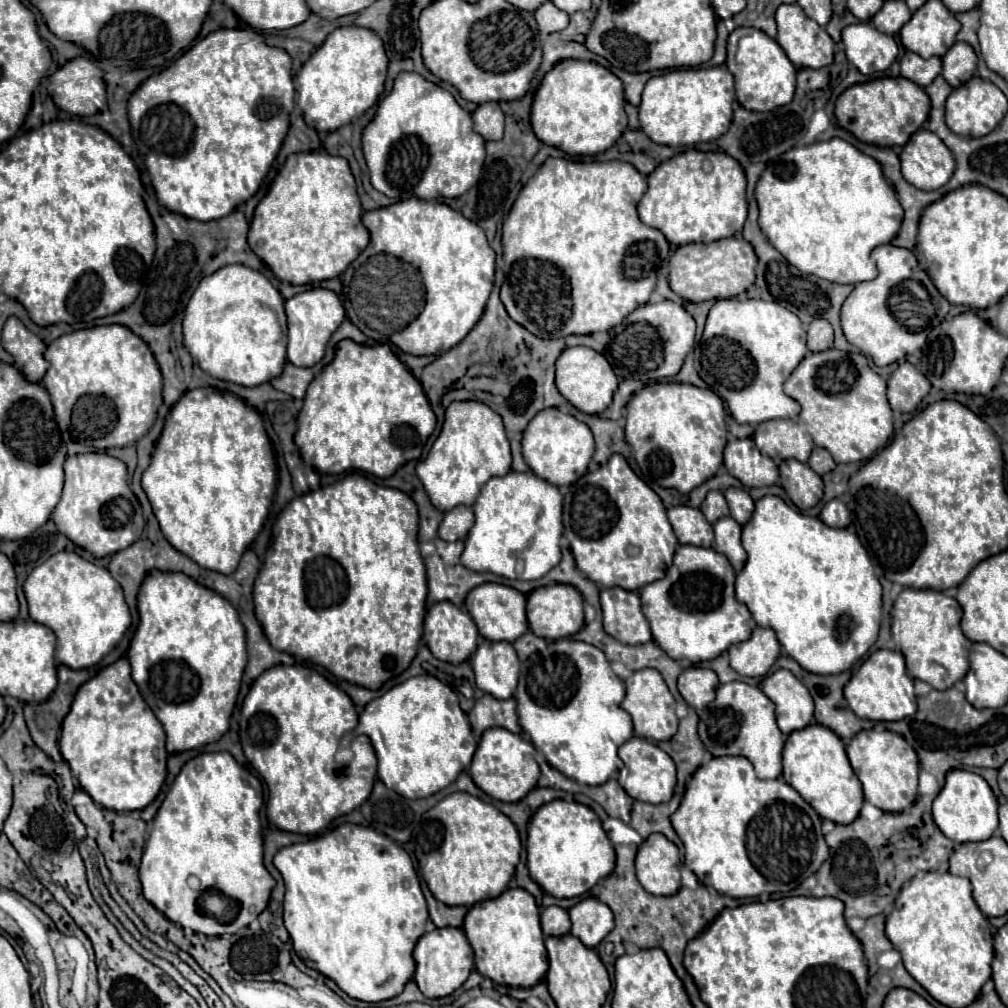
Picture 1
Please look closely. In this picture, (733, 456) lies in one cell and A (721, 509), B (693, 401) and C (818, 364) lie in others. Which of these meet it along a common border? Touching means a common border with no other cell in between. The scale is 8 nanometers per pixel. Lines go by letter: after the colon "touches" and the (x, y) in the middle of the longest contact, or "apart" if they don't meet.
A: apart
B: touches (723, 451)
C: apart

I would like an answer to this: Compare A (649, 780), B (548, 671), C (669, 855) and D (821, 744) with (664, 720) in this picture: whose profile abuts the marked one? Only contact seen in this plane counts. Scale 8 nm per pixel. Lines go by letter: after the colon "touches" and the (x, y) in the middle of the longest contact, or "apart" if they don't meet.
A: touches (646, 739)
B: touches (626, 710)
C: apart
D: apart

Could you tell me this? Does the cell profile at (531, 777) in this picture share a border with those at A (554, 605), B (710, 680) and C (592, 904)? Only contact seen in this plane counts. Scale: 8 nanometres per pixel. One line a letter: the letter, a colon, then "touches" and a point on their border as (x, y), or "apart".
A: apart
B: apart
C: apart

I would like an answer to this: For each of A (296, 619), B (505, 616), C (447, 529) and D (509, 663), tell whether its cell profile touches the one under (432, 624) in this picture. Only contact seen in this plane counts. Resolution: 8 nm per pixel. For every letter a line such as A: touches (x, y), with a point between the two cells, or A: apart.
A: touches (422, 625)
B: touches (473, 622)
C: apart
D: touches (475, 650)

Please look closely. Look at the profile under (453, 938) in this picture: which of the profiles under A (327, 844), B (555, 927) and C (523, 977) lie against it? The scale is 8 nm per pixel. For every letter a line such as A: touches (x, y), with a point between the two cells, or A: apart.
A: touches (413, 955)
B: apart
C: touches (470, 945)

